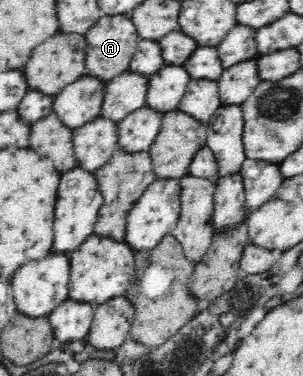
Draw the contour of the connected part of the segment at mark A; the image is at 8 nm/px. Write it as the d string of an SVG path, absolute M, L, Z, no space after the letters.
M102 17L98 21L98 25L94 25L94 29L90 29L90 33L86 33L86 73L90 77L96 77L100 81L110 81L114 77L122 75L128 71L130 59L134 55L136 49L136 31L130 19L126 17Z

